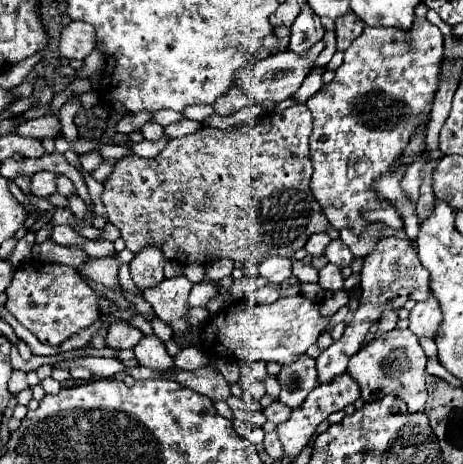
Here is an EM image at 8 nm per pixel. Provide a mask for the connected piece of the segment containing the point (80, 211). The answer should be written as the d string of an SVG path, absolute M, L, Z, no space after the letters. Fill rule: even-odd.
M74 195L68 197L69 208L73 211L77 218L84 218L87 212L87 208L83 200L78 196Z

